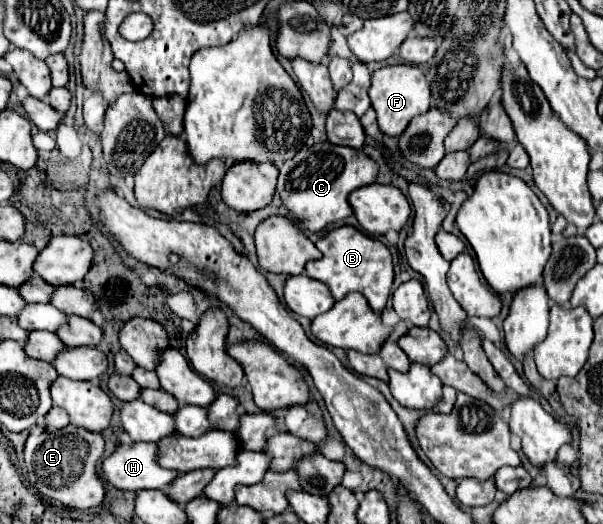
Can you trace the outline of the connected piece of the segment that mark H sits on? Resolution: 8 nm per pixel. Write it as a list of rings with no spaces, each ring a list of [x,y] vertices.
[[[156,443],[118,445],[116,451],[102,463],[102,477],[122,491],[162,491],[176,475],[176,471],[162,469],[158,465]]]

